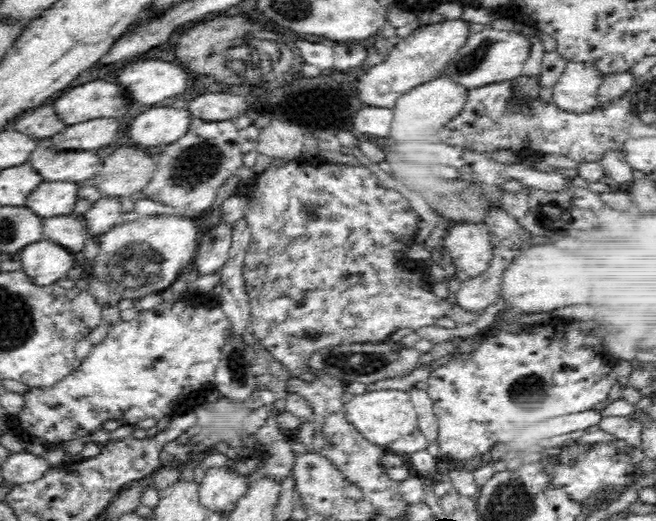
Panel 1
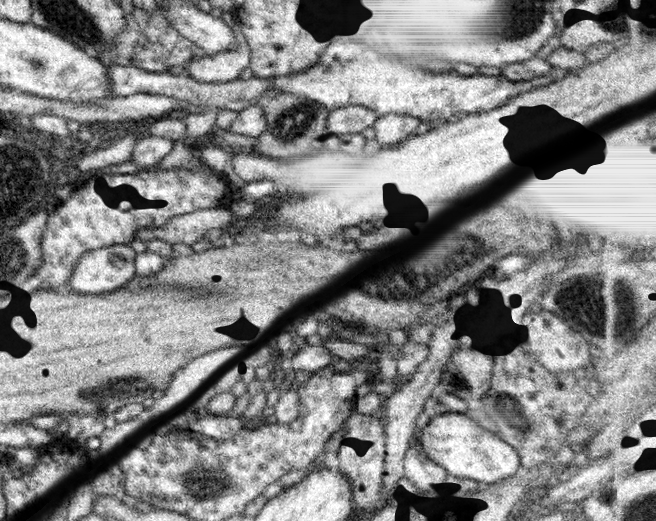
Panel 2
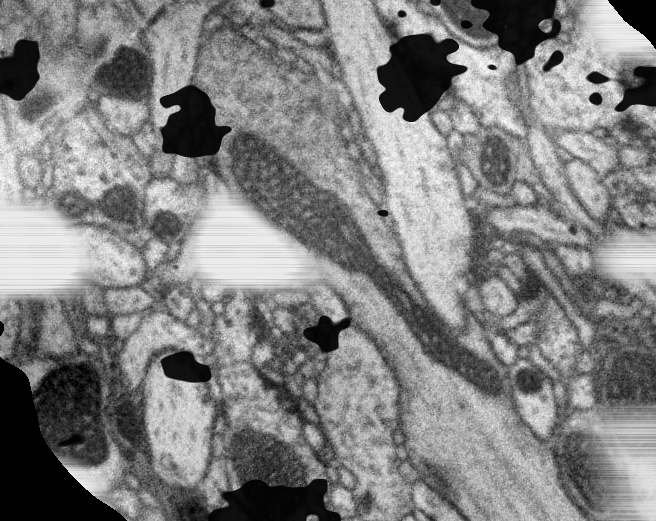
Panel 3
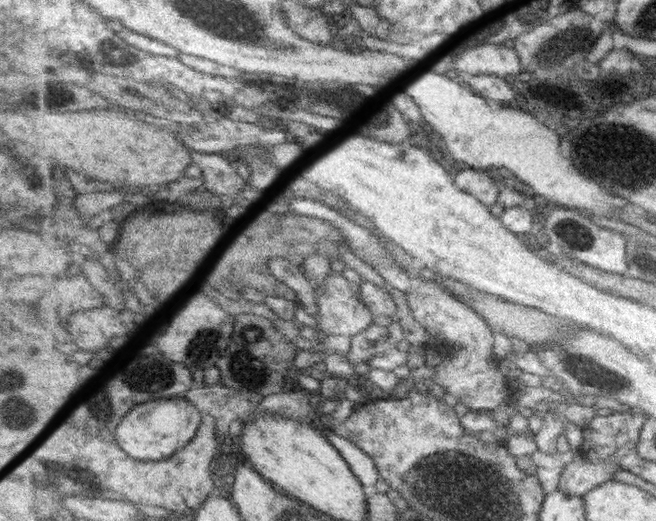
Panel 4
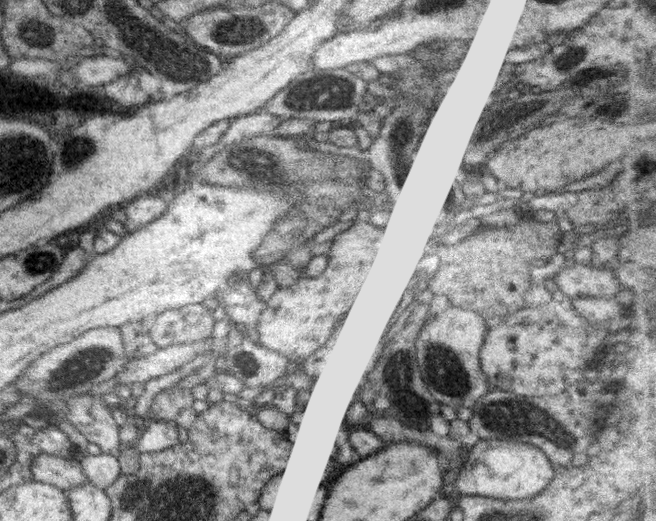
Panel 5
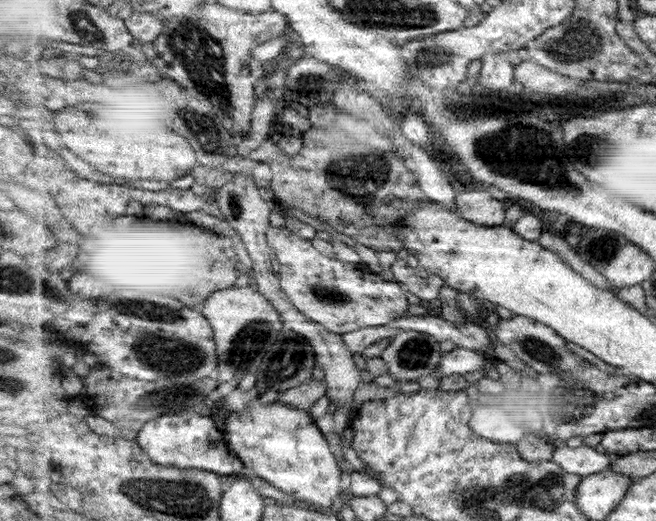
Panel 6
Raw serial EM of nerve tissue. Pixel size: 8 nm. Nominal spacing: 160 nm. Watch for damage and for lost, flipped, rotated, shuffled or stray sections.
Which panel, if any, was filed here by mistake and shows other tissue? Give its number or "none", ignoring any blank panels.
1

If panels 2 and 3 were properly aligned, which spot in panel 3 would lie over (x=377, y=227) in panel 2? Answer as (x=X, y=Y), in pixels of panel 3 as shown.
(x=376, y=162)

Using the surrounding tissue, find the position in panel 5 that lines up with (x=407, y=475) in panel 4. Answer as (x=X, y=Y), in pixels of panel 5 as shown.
(x=231, y=497)

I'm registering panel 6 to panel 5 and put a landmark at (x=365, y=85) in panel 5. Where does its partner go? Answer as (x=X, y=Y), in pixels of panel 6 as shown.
(x=266, y=81)

